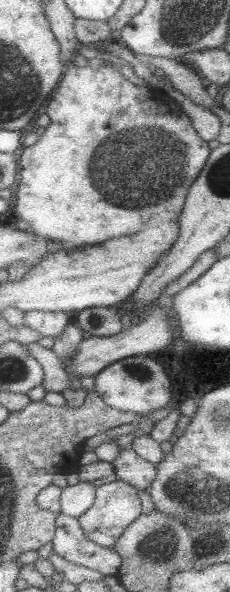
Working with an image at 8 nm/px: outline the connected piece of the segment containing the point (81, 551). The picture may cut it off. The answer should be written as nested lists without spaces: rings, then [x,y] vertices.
[[[63,512],[58,518],[55,551],[66,560],[100,571],[106,576],[119,576],[124,558],[114,548],[101,546],[85,534],[80,518]]]

